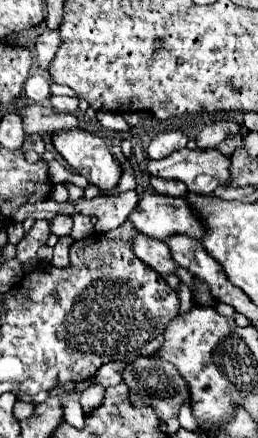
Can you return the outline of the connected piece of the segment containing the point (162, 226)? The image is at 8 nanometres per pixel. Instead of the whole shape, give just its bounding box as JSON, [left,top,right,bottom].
[128,190,204,240]

